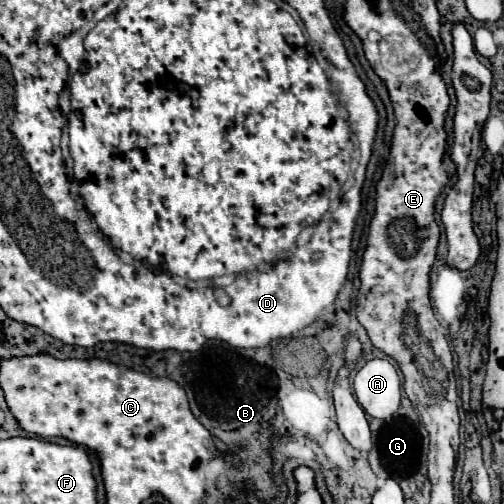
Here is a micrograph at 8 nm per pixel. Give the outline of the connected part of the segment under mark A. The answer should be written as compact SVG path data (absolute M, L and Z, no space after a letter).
M383 358L365 362L355 374L353 394L367 416L391 418L401 402L401 382L395 366Z

